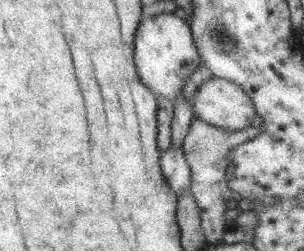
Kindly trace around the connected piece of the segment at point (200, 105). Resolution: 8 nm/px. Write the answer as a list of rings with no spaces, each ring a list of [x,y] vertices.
[[[214,77],[208,80],[195,92],[193,100],[195,116],[200,117],[209,125],[236,133],[250,128],[253,117],[258,115],[251,97],[247,93],[243,93],[243,89],[239,85],[223,78]]]

